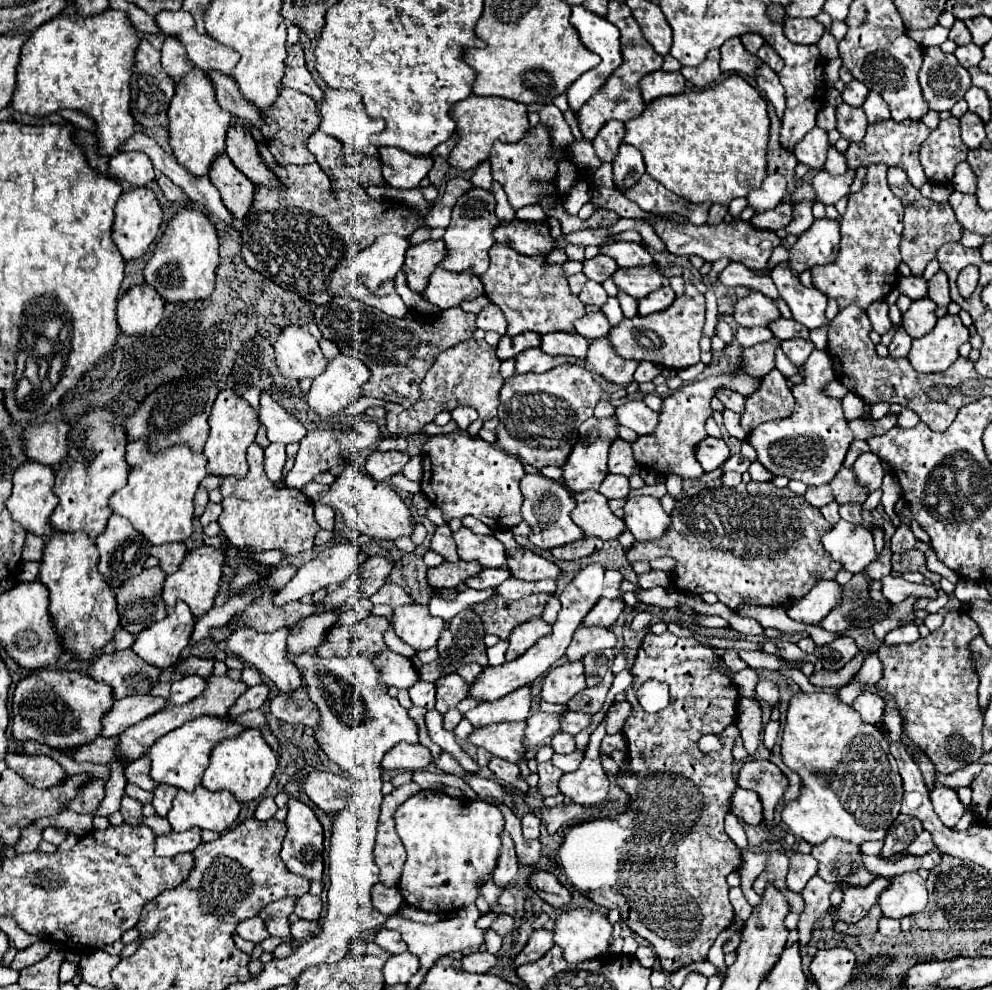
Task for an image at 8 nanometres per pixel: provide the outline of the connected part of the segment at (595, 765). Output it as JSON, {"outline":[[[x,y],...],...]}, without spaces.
{"outline":[[[602,721],[598,729],[590,735],[586,757],[580,763],[580,769],[564,773],[560,779],[560,793],[584,807],[602,803],[608,793],[608,777],[600,765],[600,741],[604,735],[606,725]]]}

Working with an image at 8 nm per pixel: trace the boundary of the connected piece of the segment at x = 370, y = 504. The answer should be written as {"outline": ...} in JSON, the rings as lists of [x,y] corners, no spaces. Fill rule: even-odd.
{"outline":[[[344,459],[342,461],[346,465],[346,469],[334,479],[332,485],[328,485],[328,491],[324,491],[318,499],[318,503],[332,507],[334,511],[338,511],[344,519],[346,525],[358,529],[360,533],[372,537],[372,539],[392,539],[396,541],[398,537],[410,537],[414,531],[414,519],[410,509],[406,507],[406,503],[400,499],[400,495],[396,491],[390,489],[388,483],[380,483],[374,481],[372,477],[368,477],[358,463]]]}

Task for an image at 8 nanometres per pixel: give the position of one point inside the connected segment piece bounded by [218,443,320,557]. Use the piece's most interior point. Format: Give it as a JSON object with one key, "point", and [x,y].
{"point":[255,514]}

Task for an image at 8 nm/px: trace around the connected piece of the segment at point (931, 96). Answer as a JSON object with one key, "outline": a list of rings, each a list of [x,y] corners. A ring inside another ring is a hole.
{"outline":[[[924,47],[924,63],[918,71],[918,79],[920,79],[920,87],[924,91],[924,97],[930,105],[930,109],[934,111],[950,111],[954,103],[958,103],[964,93],[972,87],[970,83],[970,75],[968,69],[964,69],[954,53],[942,53],[940,47]]]}

